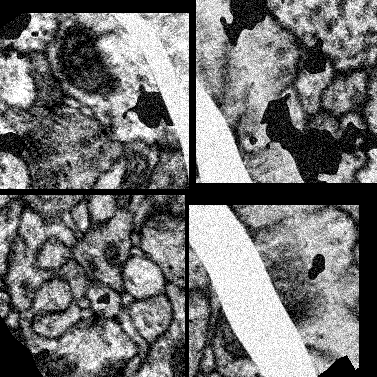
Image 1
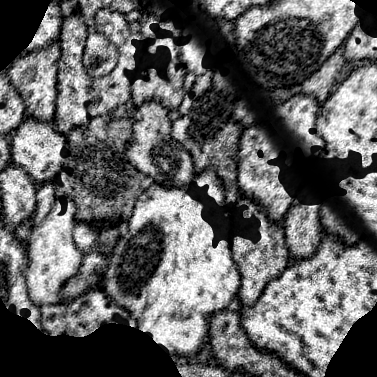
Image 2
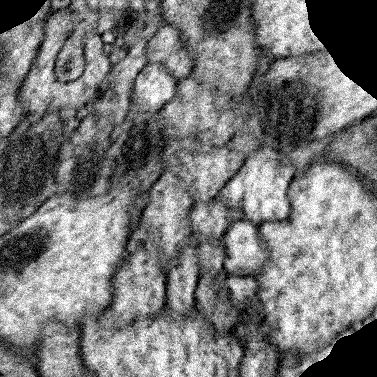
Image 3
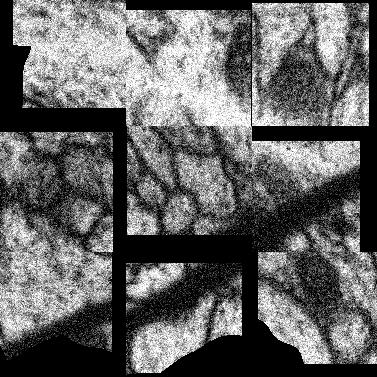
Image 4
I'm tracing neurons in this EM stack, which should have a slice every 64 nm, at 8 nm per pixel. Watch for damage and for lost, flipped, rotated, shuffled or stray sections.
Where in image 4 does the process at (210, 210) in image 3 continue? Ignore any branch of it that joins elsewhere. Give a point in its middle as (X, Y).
(181, 210)

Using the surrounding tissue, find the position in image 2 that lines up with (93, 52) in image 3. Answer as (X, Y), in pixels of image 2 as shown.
(121, 36)

